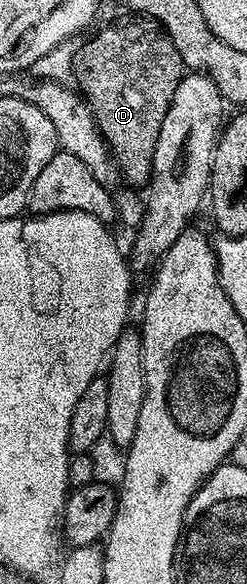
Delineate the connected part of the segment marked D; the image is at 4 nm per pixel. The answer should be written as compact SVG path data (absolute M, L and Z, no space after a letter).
M134 17L118 21L90 38L73 58L73 78L88 102L100 133L108 144L125 184L143 188L152 176L153 153L162 120L178 87L180 61L172 45L162 37L164 29L154 23L150 29L136 29Z

